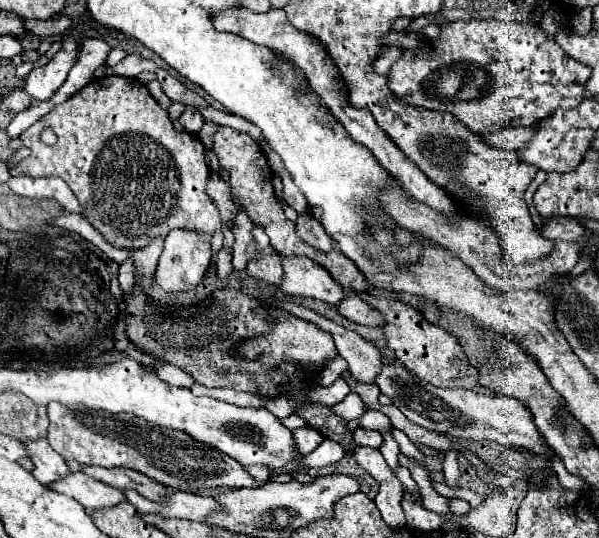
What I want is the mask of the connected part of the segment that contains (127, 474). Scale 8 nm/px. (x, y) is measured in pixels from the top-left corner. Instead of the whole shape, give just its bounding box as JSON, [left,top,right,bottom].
[81,466,169,500]

